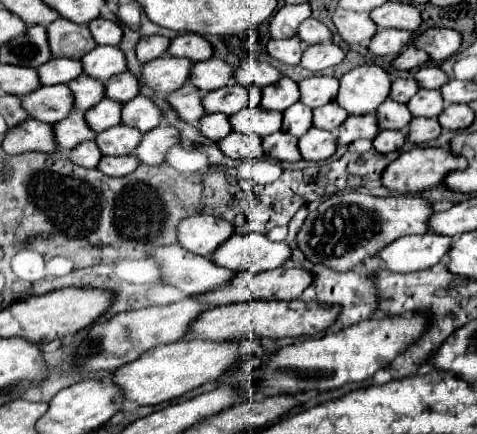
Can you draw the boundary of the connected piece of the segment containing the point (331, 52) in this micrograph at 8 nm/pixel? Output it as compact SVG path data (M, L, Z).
M332 41L328 43L318 43L318 45L310 45L302 51L302 59L300 65L308 71L322 71L326 67L338 65L344 59L344 51L334 45Z

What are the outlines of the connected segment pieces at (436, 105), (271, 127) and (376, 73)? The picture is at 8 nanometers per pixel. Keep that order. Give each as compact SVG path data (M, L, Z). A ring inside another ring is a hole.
M420 89L408 103L412 117L438 117L444 109L444 101L440 97L440 91L426 91Z
M246 107L234 115L230 115L230 125L232 131L246 133L246 135L272 135L282 129L282 113L276 111L266 111L260 107Z
M360 65L340 79L336 103L348 115L374 113L388 97L392 77L380 65Z

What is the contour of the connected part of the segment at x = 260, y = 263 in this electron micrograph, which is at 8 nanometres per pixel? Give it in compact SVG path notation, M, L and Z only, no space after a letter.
M262 233L232 235L212 253L212 261L230 271L260 273L282 267L290 257L290 247L280 241L272 243Z

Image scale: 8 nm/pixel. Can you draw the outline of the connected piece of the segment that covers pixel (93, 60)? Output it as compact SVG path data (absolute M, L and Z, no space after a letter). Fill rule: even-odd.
M108 45L96 47L90 53L86 53L80 61L82 61L84 73L88 73L90 77L94 77L102 83L108 81L108 77L126 71L124 55L120 53L118 47L108 47Z

